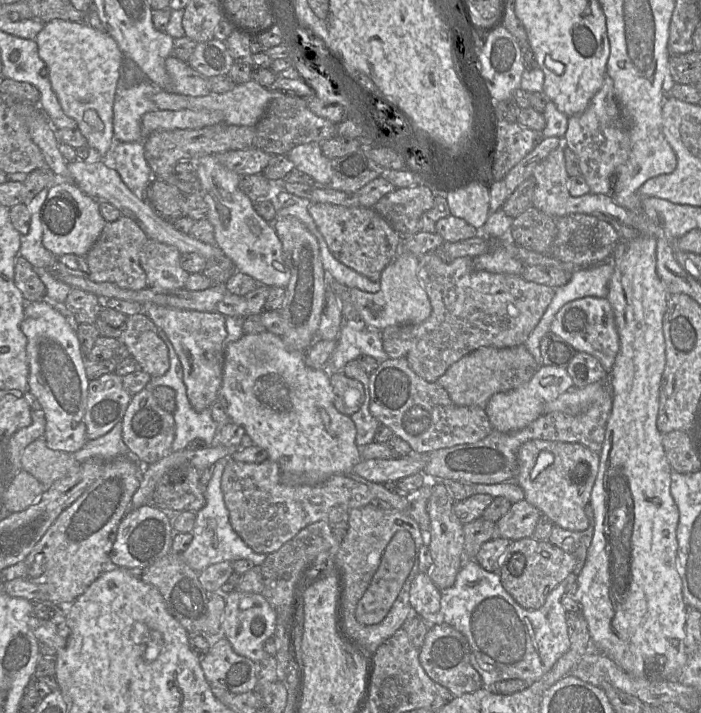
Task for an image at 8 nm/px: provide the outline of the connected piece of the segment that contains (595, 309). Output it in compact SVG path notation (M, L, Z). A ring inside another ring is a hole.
M588 296L566 303L556 313L550 331L568 342L576 352L585 352L597 358L610 372L620 345L614 313L607 298Z

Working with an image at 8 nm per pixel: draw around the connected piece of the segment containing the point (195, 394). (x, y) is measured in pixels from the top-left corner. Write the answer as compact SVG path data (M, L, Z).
M145 304L145 314L165 332L183 368L183 381L191 406L198 412L209 408L219 398L222 364L226 348L226 317L214 312L180 310Z

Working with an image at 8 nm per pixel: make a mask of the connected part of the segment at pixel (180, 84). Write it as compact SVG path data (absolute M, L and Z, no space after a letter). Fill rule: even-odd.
M174 55L166 58L165 68L170 77L170 87L164 91L192 97L206 96L211 93L208 79Z

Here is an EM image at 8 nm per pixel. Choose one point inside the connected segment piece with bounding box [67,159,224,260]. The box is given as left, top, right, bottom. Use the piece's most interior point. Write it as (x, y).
(99, 180)

